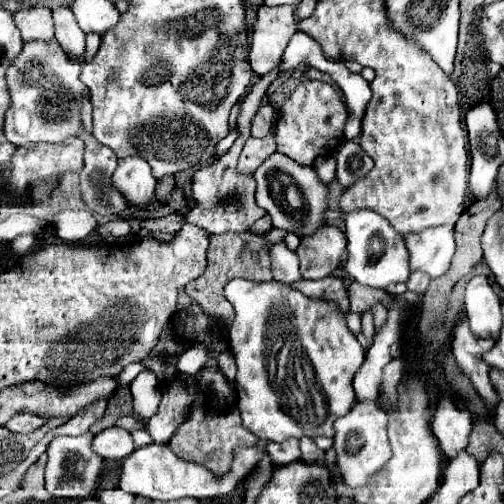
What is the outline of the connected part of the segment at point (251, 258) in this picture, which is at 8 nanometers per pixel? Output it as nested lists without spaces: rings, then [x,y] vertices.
[[[273,228],[265,236],[255,236],[251,232],[241,232],[241,234],[225,232],[225,234],[219,234],[219,236],[211,236],[211,244],[209,244],[209,250],[207,250],[207,270],[199,280],[191,282],[185,288],[187,294],[209,316],[231,314],[231,304],[223,296],[223,288],[227,286],[227,282],[235,280],[235,278],[245,278],[245,280],[255,280],[255,282],[271,282],[273,274],[271,274],[271,268],[269,268],[269,248],[273,244],[281,242],[287,234],[289,232]]]

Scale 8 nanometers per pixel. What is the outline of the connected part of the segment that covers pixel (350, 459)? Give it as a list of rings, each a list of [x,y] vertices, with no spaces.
[[[359,400],[355,406],[335,420],[335,452],[337,452],[337,466],[347,486],[357,488],[367,484],[383,464],[391,458],[391,448],[387,442],[387,414],[379,406],[379,402]]]

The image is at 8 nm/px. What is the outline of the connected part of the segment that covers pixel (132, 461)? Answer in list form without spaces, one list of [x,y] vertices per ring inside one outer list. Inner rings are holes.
[[[149,444],[143,448],[137,448],[131,456],[123,460],[121,466],[121,476],[119,476],[119,488],[133,494],[133,496],[143,496],[149,500],[179,500],[179,498],[197,498],[197,500],[207,500],[207,498],[219,498],[235,490],[235,486],[251,472],[251,468],[259,462],[261,452],[253,448],[236,448],[235,460],[233,460],[231,470],[217,478],[213,472],[207,468],[181,460],[177,458],[167,444]]]

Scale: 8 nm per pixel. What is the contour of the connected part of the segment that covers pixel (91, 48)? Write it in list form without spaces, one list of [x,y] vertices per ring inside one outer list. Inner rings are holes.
[[[89,34],[89,36],[87,36],[87,50],[85,50],[85,60],[87,60],[87,62],[91,62],[93,56],[97,54],[99,42],[101,42],[101,38],[99,38],[97,34]]]

